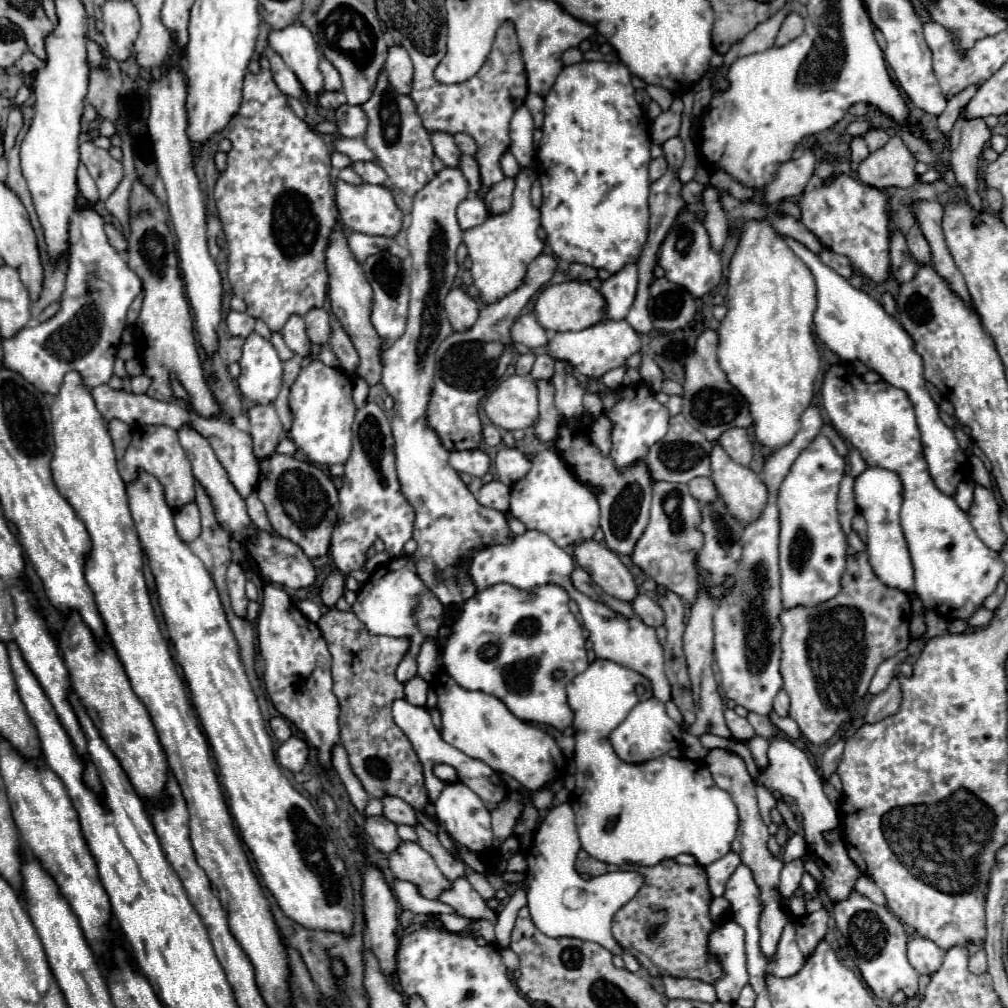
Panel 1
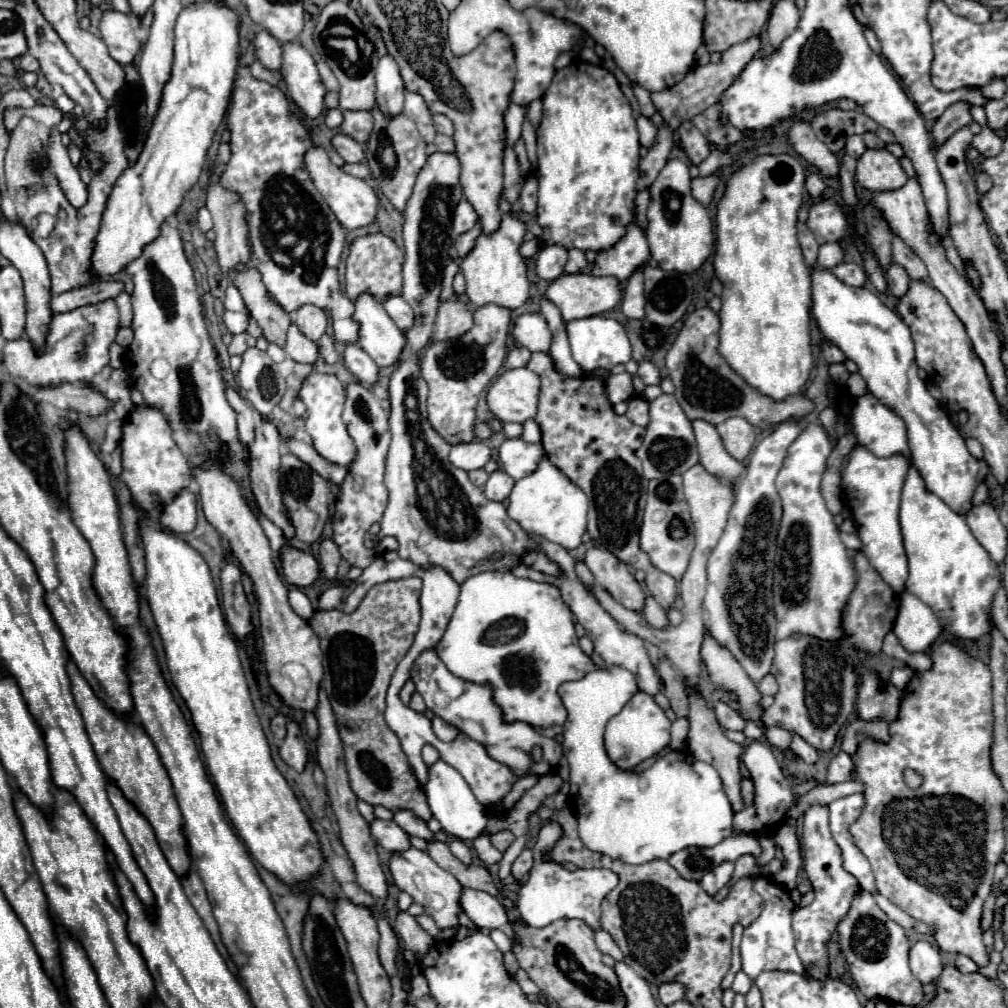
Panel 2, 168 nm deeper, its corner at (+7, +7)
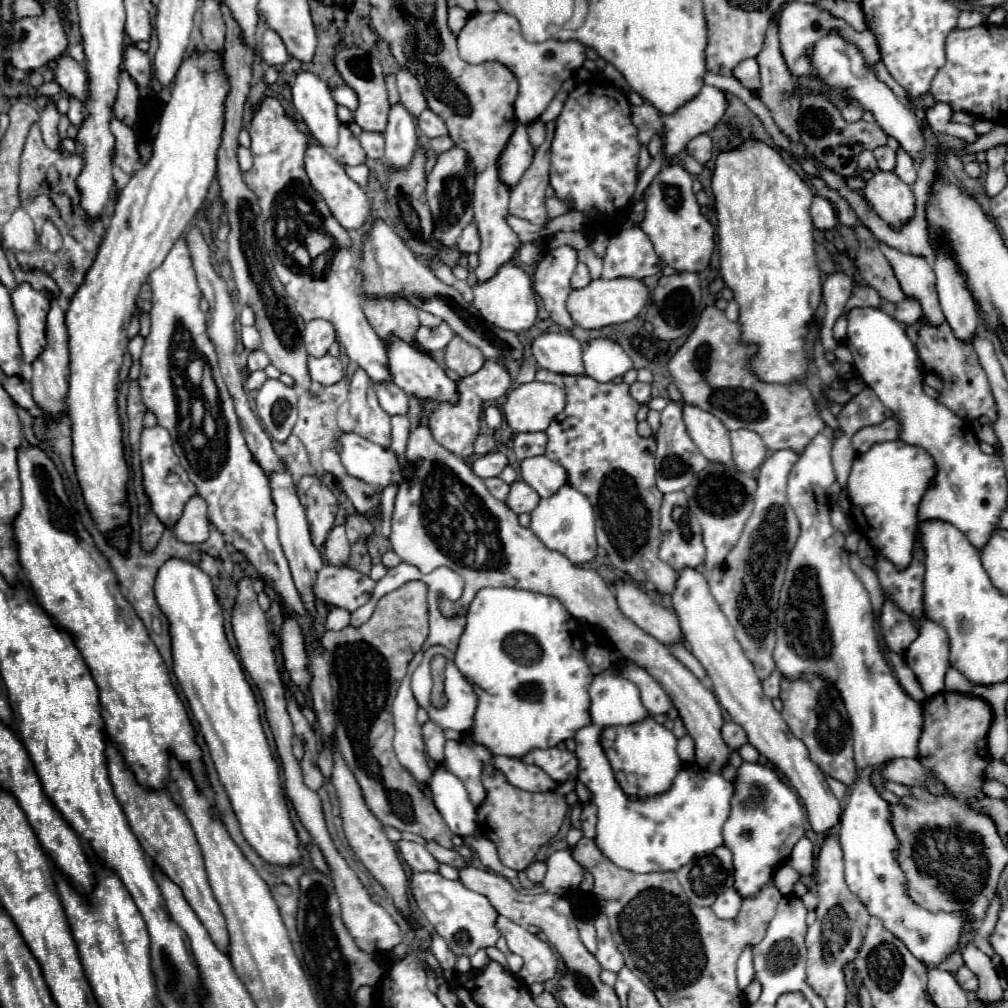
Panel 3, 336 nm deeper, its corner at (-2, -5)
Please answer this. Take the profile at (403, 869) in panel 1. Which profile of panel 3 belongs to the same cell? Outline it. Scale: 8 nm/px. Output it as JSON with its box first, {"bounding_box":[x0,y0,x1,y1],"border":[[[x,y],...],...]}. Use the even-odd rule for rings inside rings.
{"bounding_box":[411,872,499,956],"border":[[[415,872],[411,878],[411,892],[417,902],[417,906],[423,910],[427,920],[435,926],[437,934],[447,942],[449,950],[459,956],[473,956],[479,948],[495,946],[499,940],[499,930],[495,926],[497,922],[497,910],[491,906],[491,902],[465,888],[461,882],[453,882],[443,878],[441,874],[429,874],[429,872]],[[457,934],[463,934],[463,944],[457,940]]]}

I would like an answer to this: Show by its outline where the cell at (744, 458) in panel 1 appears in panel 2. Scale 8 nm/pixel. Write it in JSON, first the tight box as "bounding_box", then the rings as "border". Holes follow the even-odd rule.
{"bounding_box":[716,418,756,462],"border":[[[728,418],[716,428],[718,428],[718,434],[722,436],[722,442],[728,454],[742,462],[750,454],[756,438],[752,424],[748,424],[744,418]]]}

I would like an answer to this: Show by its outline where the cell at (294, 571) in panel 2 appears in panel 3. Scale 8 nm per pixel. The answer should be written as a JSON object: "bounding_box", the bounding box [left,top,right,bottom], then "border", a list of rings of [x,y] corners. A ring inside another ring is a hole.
{"bounding_box":[315,564,375,612],"border":[[[325,564],[319,570],[317,582],[315,582],[315,594],[319,600],[323,600],[329,606],[345,608],[349,612],[355,612],[359,606],[363,606],[375,588],[375,582],[349,566],[333,566]]]}

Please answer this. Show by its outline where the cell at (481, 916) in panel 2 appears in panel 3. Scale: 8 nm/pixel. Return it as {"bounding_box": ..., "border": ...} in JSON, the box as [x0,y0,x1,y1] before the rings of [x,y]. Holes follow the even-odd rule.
{"bounding_box":[497,916,557,984],"border":[[[505,916],[497,918],[497,928],[505,936],[509,950],[523,958],[523,972],[517,974],[517,978],[525,984],[545,982],[549,978],[555,978],[557,974],[557,956],[553,948],[543,942],[539,936],[531,934],[527,928],[507,920]]]}

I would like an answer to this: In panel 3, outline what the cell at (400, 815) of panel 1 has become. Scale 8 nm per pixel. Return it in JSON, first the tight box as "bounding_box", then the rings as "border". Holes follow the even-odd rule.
{"bounding_box":[425,842,467,868],"border":[[[427,842],[425,848],[427,848],[439,862],[443,862],[443,864],[449,864],[449,866],[455,866],[455,868],[465,868],[465,866],[467,866],[467,862],[465,862],[455,850],[443,848],[443,846],[439,846],[437,842]]]}

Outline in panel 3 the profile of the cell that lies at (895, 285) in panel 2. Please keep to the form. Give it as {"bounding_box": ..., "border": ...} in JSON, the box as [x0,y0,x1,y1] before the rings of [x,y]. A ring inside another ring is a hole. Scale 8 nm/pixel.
{"bounding_box":[895,298,921,326],"border":[[[905,298],[903,302],[897,304],[897,314],[895,320],[901,322],[903,326],[913,326],[921,320],[921,306],[913,298]]]}

